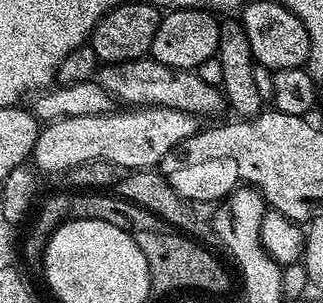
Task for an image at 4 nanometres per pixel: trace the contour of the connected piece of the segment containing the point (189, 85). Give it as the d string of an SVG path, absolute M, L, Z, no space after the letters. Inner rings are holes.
M152 57L141 58L139 60L131 60L123 64L113 64L113 65L102 66L99 71L99 83L102 86L104 86L106 90L108 90L110 96L113 96L116 100L119 100L119 101L121 99L125 101L124 104L127 104L133 107L142 107L142 108L149 108L151 106L167 107L169 110L183 111L184 113L191 114L193 116L200 117L203 119L204 117L215 117L221 114L222 111L225 111L227 107L227 102L224 97L224 92L218 86L205 83L204 81L199 79L197 73L194 70L167 67L165 64L159 63L157 60L153 59Z

